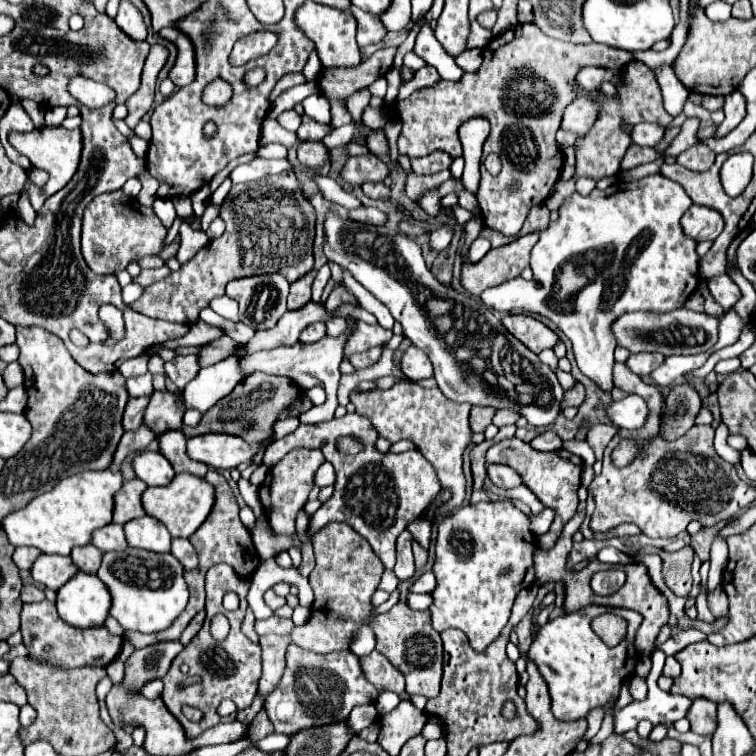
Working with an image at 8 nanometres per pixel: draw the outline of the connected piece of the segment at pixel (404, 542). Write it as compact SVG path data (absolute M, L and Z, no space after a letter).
M403 530L399 534L399 538L397 538L397 564L393 568L399 580L411 580L415 576L415 564L413 564L411 544L413 544L411 532Z

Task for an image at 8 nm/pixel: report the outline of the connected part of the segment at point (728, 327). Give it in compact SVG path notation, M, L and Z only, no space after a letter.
M733 310L725 312L723 324L721 324L721 332L719 332L719 342L715 346L721 350L721 348L725 348L729 344L735 344L739 340L739 334L741 334L743 326L745 324L739 320L739 316Z

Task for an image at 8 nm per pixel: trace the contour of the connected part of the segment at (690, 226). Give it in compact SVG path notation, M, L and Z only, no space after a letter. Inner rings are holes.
M693 204L681 218L683 232L693 240L715 240L723 230L723 218L719 212Z

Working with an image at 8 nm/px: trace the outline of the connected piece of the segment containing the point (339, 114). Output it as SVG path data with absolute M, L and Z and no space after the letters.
M381 48L365 62L351 68L323 68L319 74L319 90L329 100L331 106L331 124L339 127L352 121L347 112L345 100L357 92L373 84L377 78L385 76L393 64L395 48Z

